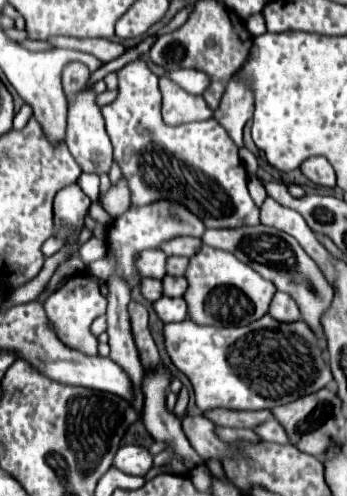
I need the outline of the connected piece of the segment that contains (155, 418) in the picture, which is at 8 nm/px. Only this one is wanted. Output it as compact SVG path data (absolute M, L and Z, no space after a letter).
M153 370L153 374L151 372L145 374L145 378L143 378L143 394L145 394L143 424L145 424L147 432L157 442L165 442L167 448L175 456L199 466L203 462L201 462L201 458L197 458L195 450L189 446L189 440L185 438L185 434L181 430L181 420L177 420L165 408L167 388L169 388L169 374L165 374L165 370Z

